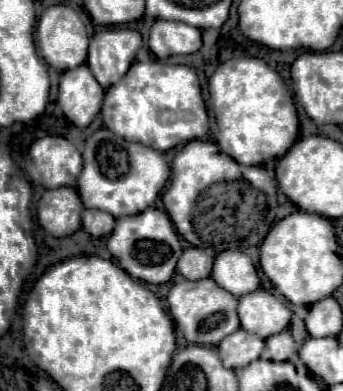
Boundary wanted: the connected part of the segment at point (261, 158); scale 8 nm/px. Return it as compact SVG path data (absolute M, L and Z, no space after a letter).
M244 56L224 61L210 77L208 93L218 125L216 143L240 165L262 165L282 157L296 141L298 113L292 93L265 60Z

